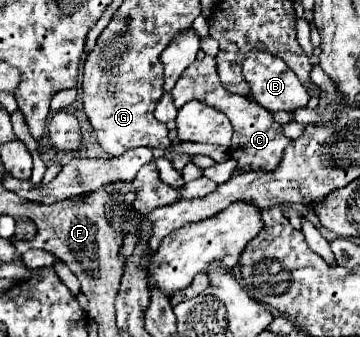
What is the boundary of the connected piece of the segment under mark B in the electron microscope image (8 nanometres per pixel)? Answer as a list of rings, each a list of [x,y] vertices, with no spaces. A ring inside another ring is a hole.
[[[265,52],[247,54],[247,58],[243,62],[243,76],[249,82],[253,102],[257,102],[259,106],[263,106],[269,112],[277,112],[277,110],[293,112],[293,110],[305,108],[311,98],[309,92],[305,90],[305,86],[301,84],[301,80],[295,76],[295,72],[289,70],[289,66],[281,58],[265,54]]]

